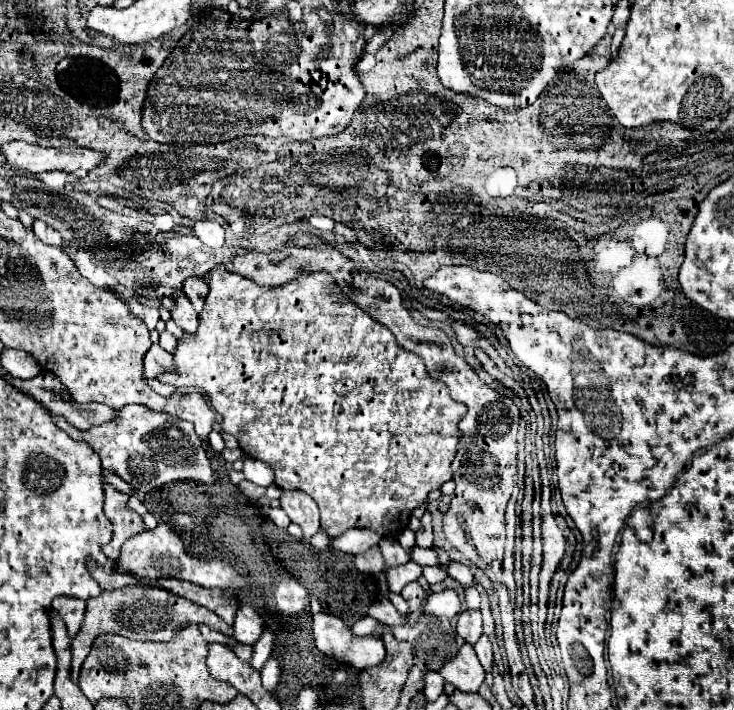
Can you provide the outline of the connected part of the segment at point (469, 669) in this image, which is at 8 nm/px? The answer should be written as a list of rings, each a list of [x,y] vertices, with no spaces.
[[[463,644],[457,654],[441,666],[439,674],[461,692],[477,692],[485,678],[483,666],[479,664],[471,644]]]

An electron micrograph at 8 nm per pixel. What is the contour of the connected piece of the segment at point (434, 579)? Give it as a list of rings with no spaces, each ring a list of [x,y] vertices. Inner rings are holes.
[[[423,568],[423,576],[429,584],[437,584],[437,582],[443,582],[449,578],[449,574],[443,570],[443,568]]]

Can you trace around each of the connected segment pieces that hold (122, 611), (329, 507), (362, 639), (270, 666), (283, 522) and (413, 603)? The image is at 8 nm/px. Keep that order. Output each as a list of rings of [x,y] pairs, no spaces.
[[[131,584],[117,590],[103,590],[99,596],[87,600],[85,622],[77,638],[71,642],[71,650],[73,650],[71,678],[77,680],[79,668],[83,660],[87,658],[97,634],[119,634],[131,640],[145,640],[145,642],[169,642],[177,630],[189,624],[207,624],[209,628],[231,634],[231,626],[225,624],[217,614],[211,614],[211,610],[195,602],[189,602],[187,598],[179,598],[177,594],[171,594],[169,590],[163,590],[161,586],[133,586]]]
[[[215,266],[209,272],[209,294],[205,298],[205,308],[199,318],[199,330],[195,336],[185,334],[179,340],[175,352],[175,368],[177,368],[175,374],[163,372],[159,380],[175,388],[195,388],[207,394],[211,398],[213,410],[223,416],[221,422],[223,430],[239,440],[239,446],[247,456],[263,460],[273,468],[275,484],[279,488],[301,490],[317,502],[321,510],[321,528],[327,532],[329,538],[337,538],[349,528],[369,528],[379,536],[399,534],[409,526],[411,512],[419,508],[419,504],[427,498],[427,494],[431,490],[441,488],[447,480],[453,478],[451,462],[455,458],[457,442],[461,438],[457,424],[467,414],[465,404],[455,402],[449,396],[447,386],[439,380],[433,380],[427,374],[425,364],[419,356],[397,346],[393,334],[383,324],[375,322],[359,306],[351,304],[347,296],[341,294],[341,290],[331,280],[331,274],[327,272],[305,274],[299,280],[293,280],[281,288],[263,288],[239,274],[227,272],[223,266]]]
[[[325,612],[313,614],[315,646],[331,658],[343,660],[357,670],[377,666],[385,658],[385,646],[373,636],[355,636],[341,618]]]
[[[269,658],[267,664],[261,670],[261,680],[263,680],[263,688],[267,692],[273,692],[275,686],[279,684],[279,674],[281,674],[281,666],[277,662],[277,658]]]
[[[271,508],[271,512],[269,512],[269,520],[271,520],[277,528],[287,528],[287,526],[291,524],[291,520],[289,520],[289,516],[285,514],[283,508]]]
[[[411,582],[401,590],[401,596],[405,598],[405,602],[409,604],[411,610],[417,610],[423,600],[423,588],[419,586],[419,582]]]

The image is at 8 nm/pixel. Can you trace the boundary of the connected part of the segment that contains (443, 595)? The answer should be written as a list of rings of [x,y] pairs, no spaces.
[[[445,590],[439,594],[431,594],[427,606],[425,606],[425,614],[435,614],[435,616],[445,616],[445,618],[453,618],[455,614],[461,612],[461,602],[455,590]]]

